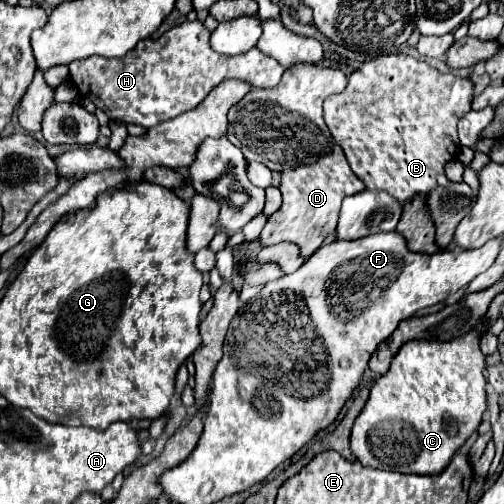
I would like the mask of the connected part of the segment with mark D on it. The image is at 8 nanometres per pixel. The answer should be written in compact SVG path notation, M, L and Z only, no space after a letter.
M339 146L333 148L333 152L325 158L321 158L315 164L299 166L295 170L283 170L283 180L279 186L283 194L281 208L269 216L269 222L265 224L259 242L263 246L279 244L279 242L295 242L301 250L301 258L307 260L315 248L323 244L323 240L335 232L337 216L341 202L347 194L363 192L363 182L353 174L343 150Z

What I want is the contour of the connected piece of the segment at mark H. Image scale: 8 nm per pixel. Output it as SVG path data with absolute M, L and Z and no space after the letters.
M186 21L167 30L157 40L141 40L129 56L111 60L91 56L87 60L75 60L69 64L69 78L79 94L95 102L95 106L111 120L139 124L143 128L151 128L195 108L221 80L227 78L245 80L253 88L271 88L279 84L285 72L283 66L261 50L251 48L247 58L221 56L211 50L209 38L211 32L201 21Z

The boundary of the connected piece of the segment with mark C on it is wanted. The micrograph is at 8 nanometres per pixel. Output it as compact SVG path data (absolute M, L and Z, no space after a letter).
M469 332L449 342L437 340L411 340L405 342L395 354L391 368L381 374L371 396L353 424L353 454L363 466L381 470L399 470L413 474L439 474L451 462L453 454L477 430L487 410L485 394L485 356L479 350L479 336Z

